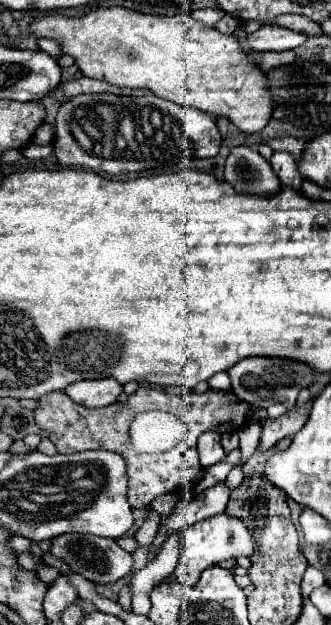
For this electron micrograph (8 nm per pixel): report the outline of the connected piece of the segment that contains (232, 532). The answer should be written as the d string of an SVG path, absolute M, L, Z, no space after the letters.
M223 511L205 521L197 521L195 525L187 527L181 533L181 563L177 565L175 575L179 581L185 581L185 585L193 585L193 581L197 581L201 571L205 571L207 567L219 565L221 561L227 561L227 559L239 559L239 557L251 559L257 553L257 549L259 545L249 535L245 523L239 517L233 517Z

